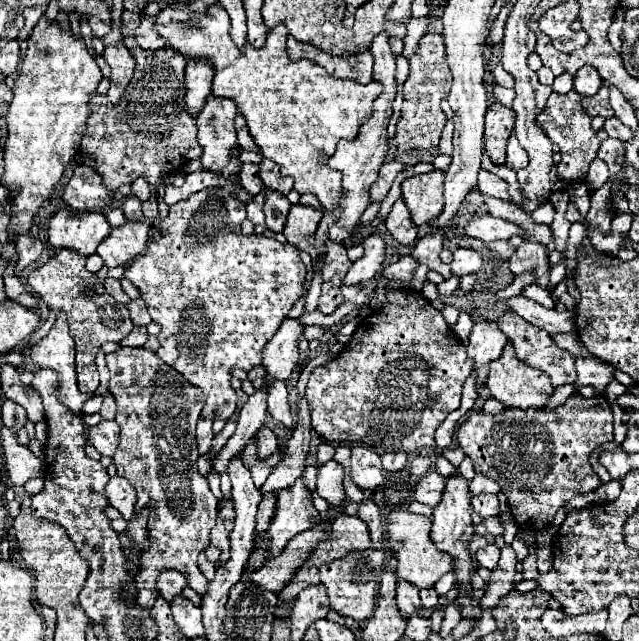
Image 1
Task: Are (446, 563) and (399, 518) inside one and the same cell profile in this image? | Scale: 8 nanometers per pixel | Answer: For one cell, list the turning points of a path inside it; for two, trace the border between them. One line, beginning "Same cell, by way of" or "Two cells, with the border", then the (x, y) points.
Same cell, by way of (429, 565)

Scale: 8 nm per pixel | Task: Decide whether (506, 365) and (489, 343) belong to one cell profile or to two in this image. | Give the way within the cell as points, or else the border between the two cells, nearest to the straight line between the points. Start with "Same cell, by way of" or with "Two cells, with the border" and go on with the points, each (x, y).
Two cells, with the border (485, 389), (485, 382), (489, 373), (488, 365), (500, 358), (508, 342)

